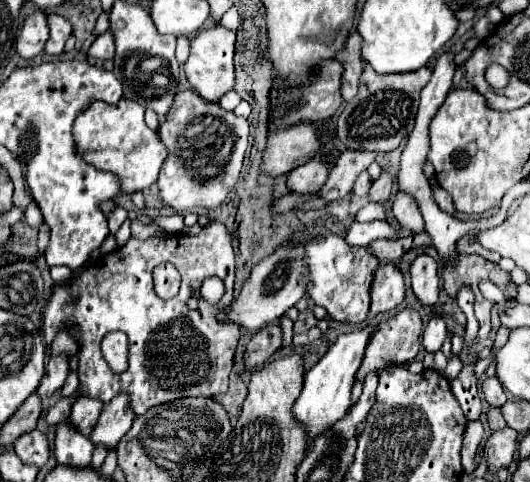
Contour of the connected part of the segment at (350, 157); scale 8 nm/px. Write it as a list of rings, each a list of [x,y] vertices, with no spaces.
[[[345,150],[341,152],[339,160],[335,162],[335,168],[331,170],[331,176],[327,184],[319,190],[319,196],[335,202],[341,200],[347,192],[351,192],[355,178],[367,170],[371,162],[375,162],[377,152],[365,152],[365,150]]]

